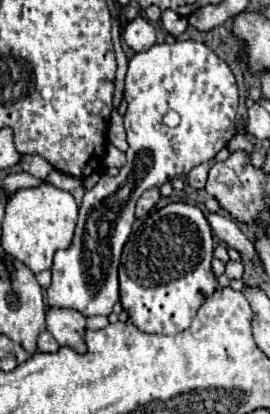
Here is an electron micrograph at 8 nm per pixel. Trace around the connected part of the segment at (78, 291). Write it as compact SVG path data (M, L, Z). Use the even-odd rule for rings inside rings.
M202 42L154 44L150 50L134 54L128 62L124 98L128 102L124 128L130 144L126 164L116 178L104 174L92 188L86 188L74 242L70 248L56 252L52 284L46 290L50 306L78 310L86 318L108 316L120 300L118 264L132 230L136 200L146 190L160 188L172 178L182 178L198 164L212 162L236 136L236 78L228 64ZM168 110L180 116L176 128L164 124Z

